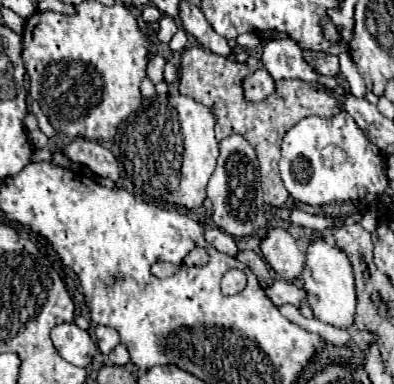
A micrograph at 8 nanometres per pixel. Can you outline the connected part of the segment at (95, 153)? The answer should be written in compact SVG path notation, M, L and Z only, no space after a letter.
M75 138L73 142L69 142L63 148L63 154L75 164L83 164L83 166L91 168L101 178L109 178L113 182L119 180L119 162L99 142L91 142L91 140L85 140L85 138Z

